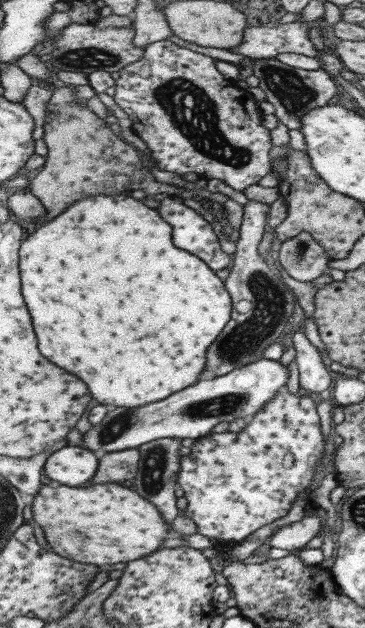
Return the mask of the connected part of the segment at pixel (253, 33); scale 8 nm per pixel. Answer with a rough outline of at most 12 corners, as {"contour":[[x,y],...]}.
{"contour":[[309,23],[250,27],[231,52],[274,59],[317,56]]}

